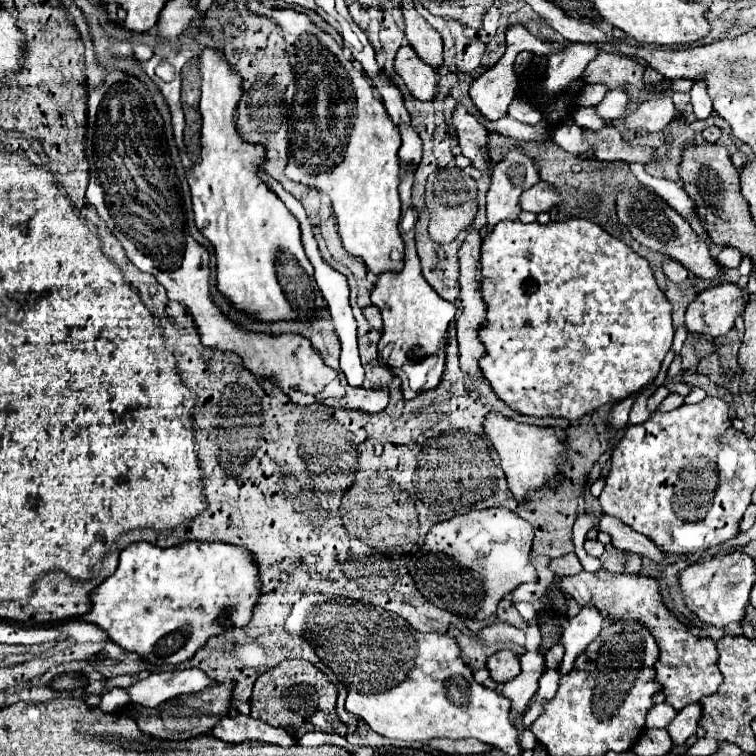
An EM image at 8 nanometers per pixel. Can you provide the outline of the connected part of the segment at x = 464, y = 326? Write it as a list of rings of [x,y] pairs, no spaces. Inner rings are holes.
[[[468,230],[466,240],[462,242],[458,250],[460,260],[460,300],[462,300],[462,314],[456,320],[458,324],[458,348],[460,348],[460,368],[468,374],[482,374],[478,368],[478,360],[484,356],[482,342],[478,340],[478,328],[482,326],[482,320],[486,316],[486,306],[482,300],[482,294],[478,292],[478,246],[482,244],[482,236],[478,230]]]

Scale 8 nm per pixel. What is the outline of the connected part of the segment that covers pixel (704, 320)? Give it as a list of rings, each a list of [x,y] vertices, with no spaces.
[[[720,280],[716,286],[696,294],[686,310],[686,326],[690,332],[708,338],[726,336],[734,328],[736,318],[744,314],[744,306],[744,290],[740,290],[738,284]]]

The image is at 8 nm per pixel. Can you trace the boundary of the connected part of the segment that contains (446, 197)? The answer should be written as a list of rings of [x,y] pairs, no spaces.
[[[458,166],[454,168],[440,168],[436,172],[432,172],[426,180],[426,208],[430,212],[430,224],[428,224],[428,232],[430,238],[434,242],[446,244],[452,242],[462,230],[466,230],[474,216],[476,216],[476,208],[478,208],[478,198],[476,198],[476,184],[472,180],[470,174],[466,174],[464,170],[460,170]]]

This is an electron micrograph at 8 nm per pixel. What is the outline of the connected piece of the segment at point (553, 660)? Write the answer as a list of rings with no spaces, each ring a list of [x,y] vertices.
[[[554,644],[548,652],[546,652],[546,668],[558,668],[562,664],[562,656],[564,656],[564,646],[562,644]]]

